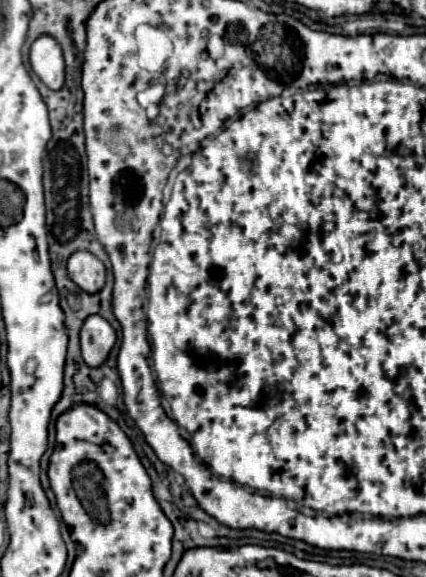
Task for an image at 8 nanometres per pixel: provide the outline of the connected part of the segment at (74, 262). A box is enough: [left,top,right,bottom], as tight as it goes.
[68,251,106,293]

